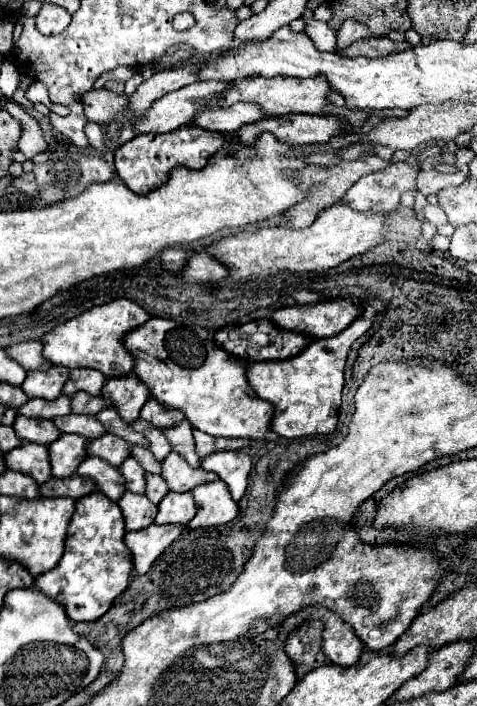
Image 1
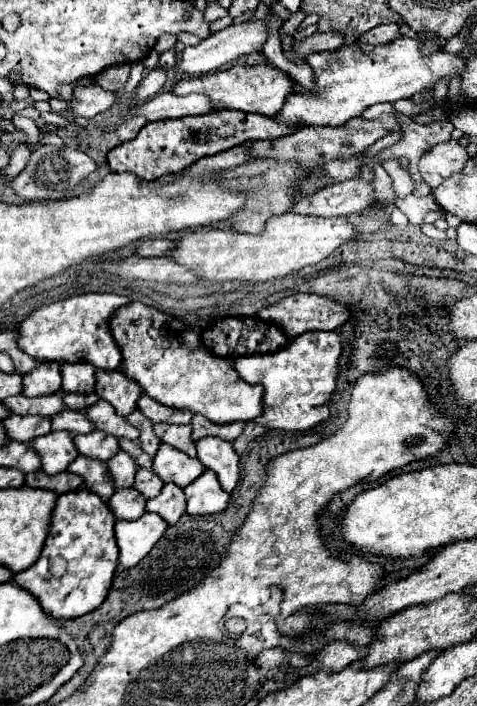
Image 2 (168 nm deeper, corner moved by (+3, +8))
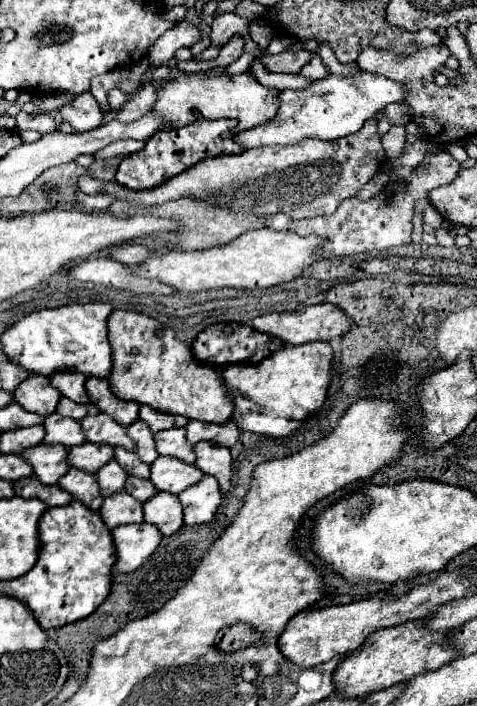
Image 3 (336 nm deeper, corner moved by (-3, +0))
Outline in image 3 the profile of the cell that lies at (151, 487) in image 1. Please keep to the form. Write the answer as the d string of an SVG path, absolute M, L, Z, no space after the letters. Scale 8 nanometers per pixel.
M128 477L128 481L126 481L126 491L132 495L132 497L136 497L138 501L148 501L148 499L152 499L152 495L156 495L156 487L152 485L152 481L148 481L148 479L138 479L138 477Z

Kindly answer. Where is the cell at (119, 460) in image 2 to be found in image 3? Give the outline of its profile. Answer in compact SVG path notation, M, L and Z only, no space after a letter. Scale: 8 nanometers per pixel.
M108 461L104 467L98 469L98 483L100 483L100 493L104 497L122 493L126 487L126 479L128 473L124 471L124 467L118 461Z

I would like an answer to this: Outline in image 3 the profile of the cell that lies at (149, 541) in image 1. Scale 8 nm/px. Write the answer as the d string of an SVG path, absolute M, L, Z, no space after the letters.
M140 523L140 525L120 525L112 531L114 547L116 547L116 565L118 573L132 573L142 563L150 559L150 555L160 545L162 533L156 525Z

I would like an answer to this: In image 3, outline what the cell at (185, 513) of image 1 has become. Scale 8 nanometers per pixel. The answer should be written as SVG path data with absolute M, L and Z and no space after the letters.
M156 493L144 503L144 521L156 525L162 535L176 533L184 523L180 499L170 493Z

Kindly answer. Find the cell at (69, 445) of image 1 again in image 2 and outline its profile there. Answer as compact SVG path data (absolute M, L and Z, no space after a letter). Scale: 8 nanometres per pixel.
M52 431L34 439L30 445L40 455L42 471L46 471L48 475L66 471L68 465L78 457L78 451L72 443L72 435L68 431Z

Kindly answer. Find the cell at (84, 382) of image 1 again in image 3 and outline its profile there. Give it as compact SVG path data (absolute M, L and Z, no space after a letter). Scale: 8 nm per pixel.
M64 371L64 373L56 373L52 375L52 385L68 399L76 401L76 403L90 403L90 397L86 393L86 375L78 373L78 371Z

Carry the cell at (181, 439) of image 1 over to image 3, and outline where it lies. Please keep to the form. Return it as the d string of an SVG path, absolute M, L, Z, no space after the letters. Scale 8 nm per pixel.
M168 429L168 431L160 431L154 435L156 447L160 455L170 455L176 457L184 463L194 463L196 461L196 453L194 447L186 441L186 431L184 429Z

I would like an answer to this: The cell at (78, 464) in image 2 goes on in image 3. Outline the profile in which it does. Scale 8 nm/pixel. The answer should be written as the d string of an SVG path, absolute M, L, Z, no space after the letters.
M72 467L60 481L58 485L66 491L70 491L70 495L78 501L82 501L84 505L88 505L90 509L98 511L102 507L102 501L104 497L100 495L100 487L98 487L98 481L96 481L96 475L94 473L88 473L88 471L82 471L82 469L76 469Z

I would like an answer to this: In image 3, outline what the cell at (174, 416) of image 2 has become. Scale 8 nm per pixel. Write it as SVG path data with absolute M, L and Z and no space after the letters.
M140 405L140 419L148 423L152 433L158 433L158 431L164 431L164 429L172 429L172 427L186 427L186 423L188 423L186 417L162 413L162 411L156 411L156 409L148 407L148 405Z

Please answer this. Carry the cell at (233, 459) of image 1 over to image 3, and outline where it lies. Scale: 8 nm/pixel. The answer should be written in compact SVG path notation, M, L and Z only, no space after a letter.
M202 441L194 445L196 451L196 467L202 469L208 475L214 475L220 483L222 493L228 493L232 489L232 455L230 449L220 447L210 441Z

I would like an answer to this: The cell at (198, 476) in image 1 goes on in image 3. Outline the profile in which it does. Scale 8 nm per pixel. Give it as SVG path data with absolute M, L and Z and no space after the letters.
M158 457L152 465L150 481L158 491L178 495L180 491L200 483L204 473L196 465L188 465L174 457Z

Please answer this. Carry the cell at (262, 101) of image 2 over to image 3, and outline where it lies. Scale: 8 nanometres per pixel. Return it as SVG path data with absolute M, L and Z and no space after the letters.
M182 73L182 75L176 75L174 79L164 81L162 91L158 93L158 99L152 107L152 111L156 111L156 115L164 115L164 119L168 119L168 123L172 123L172 127L184 127L184 125L194 123L196 113L200 113L200 117L204 117L204 119L222 119L222 117L238 119L240 123L238 123L236 133L272 121L276 117L278 109L280 109L278 91L260 85L252 73L240 73L240 75L186 75L186 73Z

